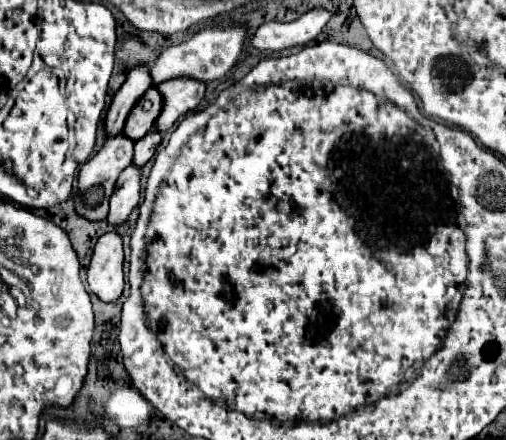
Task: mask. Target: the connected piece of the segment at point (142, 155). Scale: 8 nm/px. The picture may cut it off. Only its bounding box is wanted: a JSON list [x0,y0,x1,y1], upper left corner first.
[133,130,163,166]

